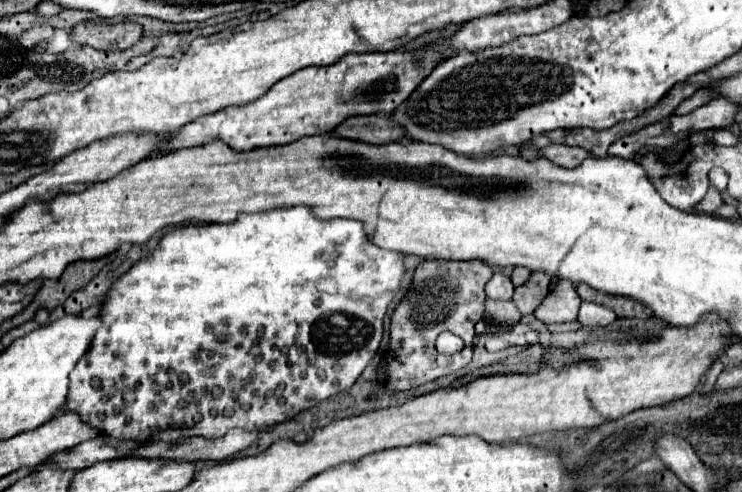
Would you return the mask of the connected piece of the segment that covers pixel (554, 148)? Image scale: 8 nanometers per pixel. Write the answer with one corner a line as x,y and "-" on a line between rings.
551,144
545,148
525,148
523,158
525,160
537,160
537,158
549,158
553,164
563,166
563,168
573,168
579,166
585,158
589,156
587,150
567,146
567,144

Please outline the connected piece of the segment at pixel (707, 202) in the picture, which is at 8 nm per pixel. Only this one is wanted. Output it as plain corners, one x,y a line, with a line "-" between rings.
711,186
711,190
709,190
709,194
697,204
697,212
707,212
707,214
713,214
717,208
721,208
725,202
721,200
721,196
719,196
719,192
717,192
717,188
713,188

